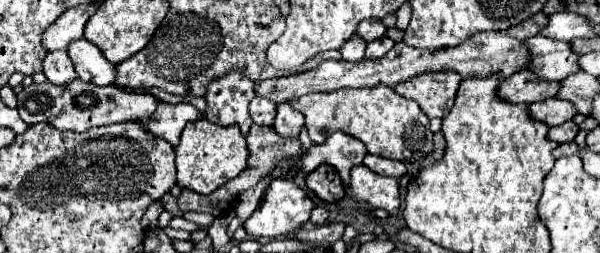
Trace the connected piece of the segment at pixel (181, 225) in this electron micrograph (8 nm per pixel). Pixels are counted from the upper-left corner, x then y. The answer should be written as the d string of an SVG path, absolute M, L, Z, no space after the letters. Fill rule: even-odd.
M173 217L173 219L169 223L169 227L173 229L188 231L188 232L193 232L197 229L203 229L202 227L199 227L199 225L191 221L188 221L183 217Z

